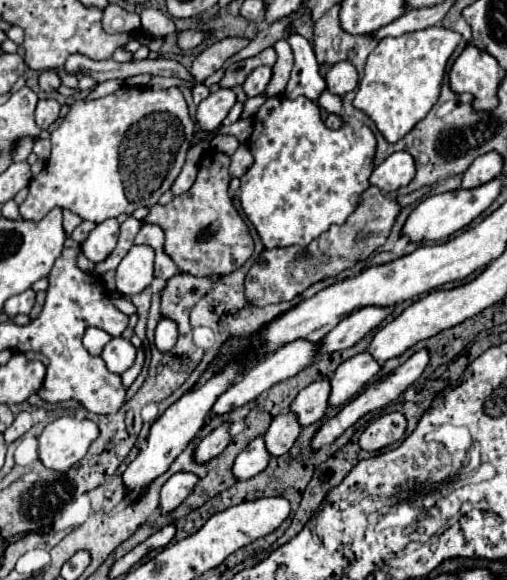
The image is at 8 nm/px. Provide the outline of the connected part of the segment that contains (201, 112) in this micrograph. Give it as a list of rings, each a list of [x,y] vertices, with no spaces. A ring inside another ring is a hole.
[[[219,89],[211,93],[197,107],[197,125],[205,131],[217,129],[233,105],[235,105],[235,93],[231,89]]]

